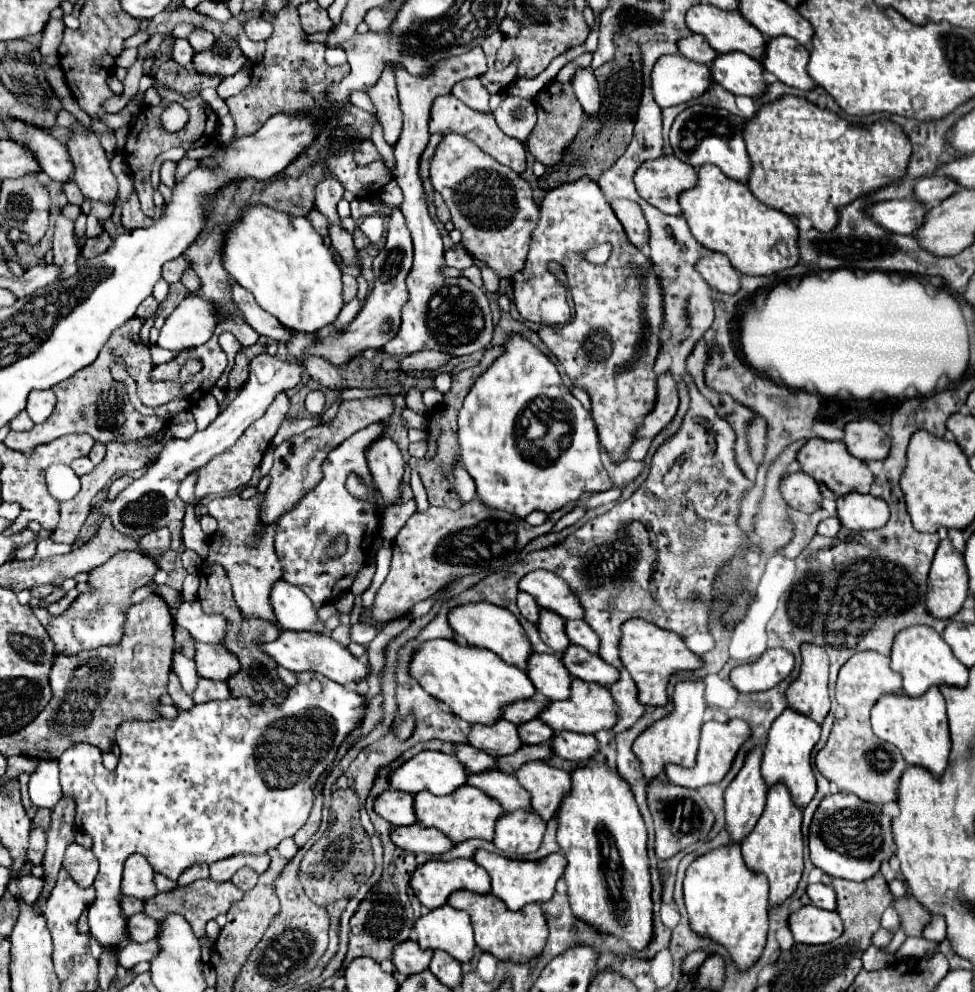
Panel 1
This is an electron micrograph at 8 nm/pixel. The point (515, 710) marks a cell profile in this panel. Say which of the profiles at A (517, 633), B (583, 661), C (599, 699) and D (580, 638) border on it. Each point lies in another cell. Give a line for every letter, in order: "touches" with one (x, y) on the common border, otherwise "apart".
A: apart
B: apart
C: touches (544, 709)
D: apart

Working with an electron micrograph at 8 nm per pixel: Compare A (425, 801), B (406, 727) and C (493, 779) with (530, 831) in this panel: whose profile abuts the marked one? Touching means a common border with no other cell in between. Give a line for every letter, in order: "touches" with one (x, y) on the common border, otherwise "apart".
A: touches (495, 824)
B: apart
C: touches (519, 809)

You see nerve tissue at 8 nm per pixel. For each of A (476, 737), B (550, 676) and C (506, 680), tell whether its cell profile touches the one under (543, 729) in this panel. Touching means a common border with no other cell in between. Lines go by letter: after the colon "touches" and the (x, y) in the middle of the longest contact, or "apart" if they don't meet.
A: touches (519, 735)
B: apart
C: apart

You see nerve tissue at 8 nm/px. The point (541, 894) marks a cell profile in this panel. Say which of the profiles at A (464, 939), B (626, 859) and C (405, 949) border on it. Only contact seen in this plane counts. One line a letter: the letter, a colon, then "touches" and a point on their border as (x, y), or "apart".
A: apart
B: touches (565, 859)
C: apart

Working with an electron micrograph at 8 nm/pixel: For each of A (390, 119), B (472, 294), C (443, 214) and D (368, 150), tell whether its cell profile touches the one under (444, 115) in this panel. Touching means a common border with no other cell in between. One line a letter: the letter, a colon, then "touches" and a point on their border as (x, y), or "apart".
A: apart
B: touches (430, 111)
C: apart
D: apart

